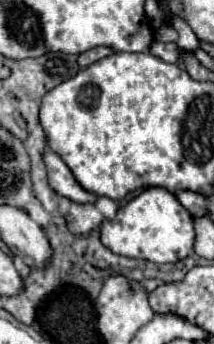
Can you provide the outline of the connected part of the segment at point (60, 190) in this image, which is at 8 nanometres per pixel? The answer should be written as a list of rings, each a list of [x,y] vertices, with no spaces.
[[[45,150],[43,162],[45,162],[45,168],[47,168],[47,182],[49,182],[51,190],[55,190],[59,196],[65,196],[65,198],[69,198],[73,202],[79,202],[79,204],[95,202],[95,194],[85,192],[77,184],[75,176],[67,168],[67,164],[55,152]]]

